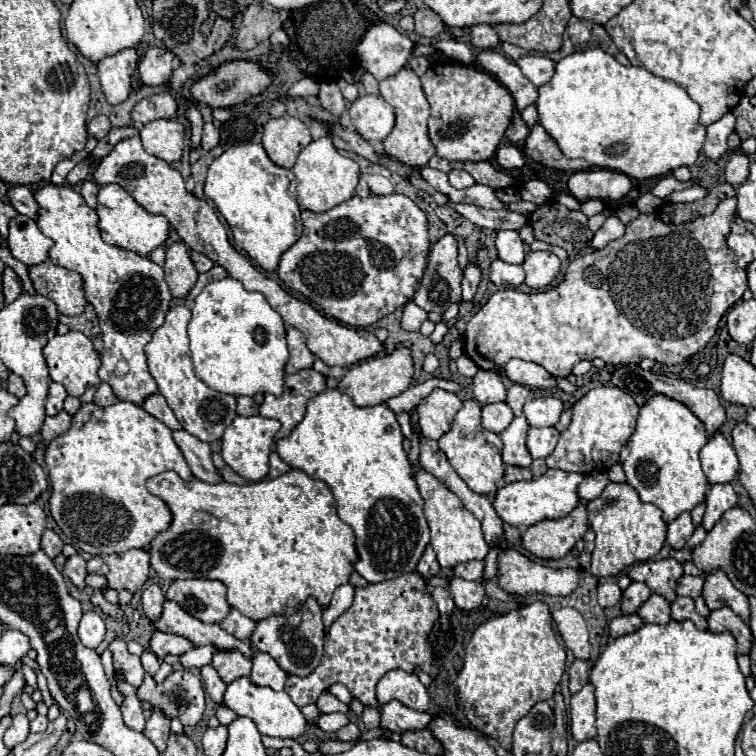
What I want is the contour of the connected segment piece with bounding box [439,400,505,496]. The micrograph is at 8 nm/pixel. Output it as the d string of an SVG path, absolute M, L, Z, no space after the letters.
M475 400L463 402L463 408L457 412L451 430L439 438L439 448L445 452L445 456L449 458L449 464L455 468L455 472L465 480L465 484L473 492L485 494L485 496L491 496L497 492L503 480L503 470L505 470L505 462L501 460L503 442L495 432L487 432L481 426L481 406Z

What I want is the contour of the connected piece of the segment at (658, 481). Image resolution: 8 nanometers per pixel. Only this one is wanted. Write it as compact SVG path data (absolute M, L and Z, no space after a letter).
M657 394L641 406L637 428L621 450L621 466L627 474L627 484L637 490L643 502L661 508L667 524L705 500L709 484L699 462L705 440L709 440L705 426L685 404Z

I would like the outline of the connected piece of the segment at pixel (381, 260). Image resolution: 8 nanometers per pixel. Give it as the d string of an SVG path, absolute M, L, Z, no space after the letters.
M353 196L323 214L303 210L301 218L303 234L281 256L277 274L287 288L315 302L327 318L363 328L413 300L427 268L429 222L409 196Z

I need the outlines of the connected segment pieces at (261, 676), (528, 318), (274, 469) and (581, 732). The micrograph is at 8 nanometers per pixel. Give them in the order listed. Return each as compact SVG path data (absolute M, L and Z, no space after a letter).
M257 652L253 656L253 672L251 672L249 680L255 686L269 686L273 690L283 690L287 672L269 654Z
M725 198L713 214L709 216L701 216L693 222L687 224L679 224L679 226L669 226L665 222L661 222L659 218L651 216L651 214L641 214L637 220L627 224L625 236L619 240L609 242L605 248L595 250L591 254L579 256L575 258L565 274L565 280L553 288L553 290L545 290L545 292L519 292L519 290L499 290L495 292L487 304L467 322L467 328L463 332L463 352L465 356L469 356L481 370L491 370L501 374L501 368L511 360L511 358L521 358L521 360L529 360L535 364L541 364L549 374L553 374L555 378L567 378L571 374L571 368L581 362L581 360L593 360L593 358L601 358L607 364L613 366L629 366L629 364L639 364L643 358L651 358L659 364L683 364L689 358L693 358L697 352L703 352L705 346L709 344L709 340L713 338L713 334L717 332L719 320L723 318L723 314L743 298L743 292L747 290L747 272L743 268L737 266L737 258L735 254L729 250L727 246L727 236L731 230L731 220L735 218L735 210L737 210L737 200L735 198Z
M273 450L271 452L271 468L269 468L269 478L279 478L279 476L283 476L285 472L289 472L291 470L291 466L289 464L285 464L281 458L279 458L279 454Z
M587 684L583 690L571 696L571 724L569 724L571 736L577 742L597 738L595 730L595 694L593 686Z

